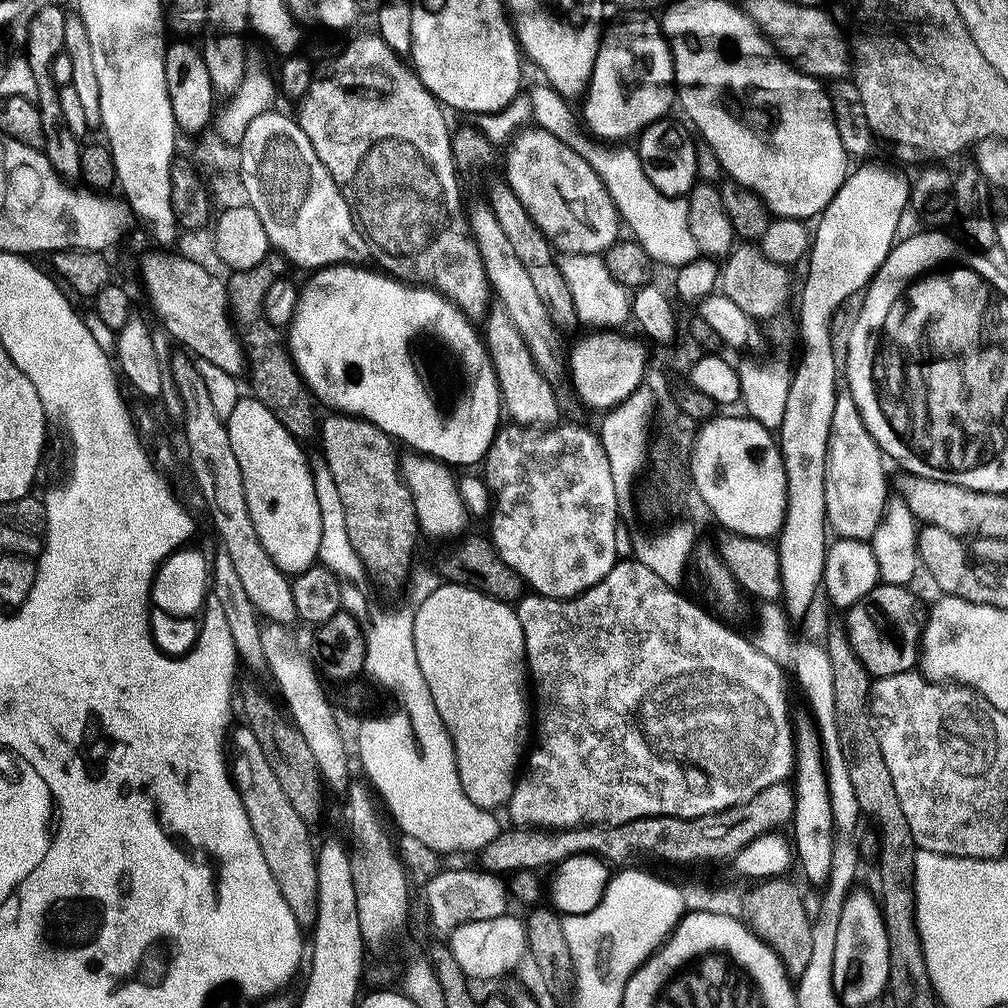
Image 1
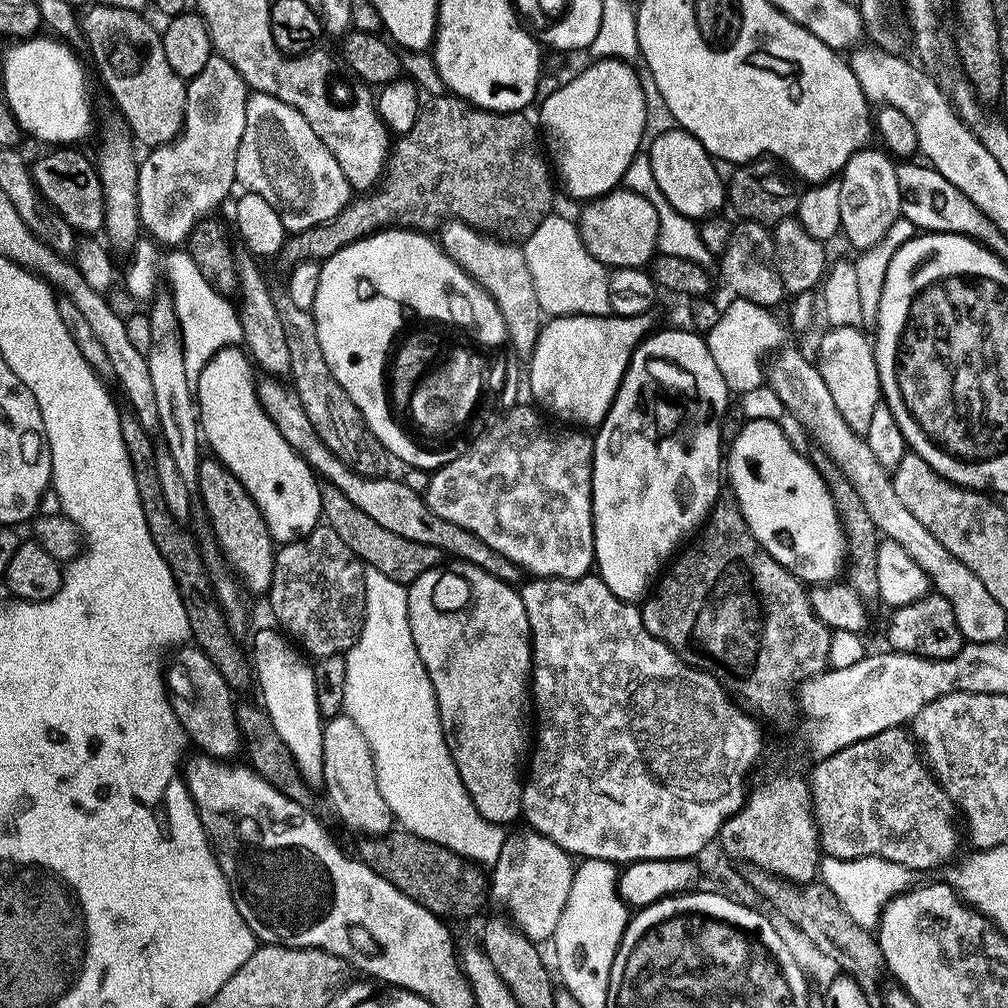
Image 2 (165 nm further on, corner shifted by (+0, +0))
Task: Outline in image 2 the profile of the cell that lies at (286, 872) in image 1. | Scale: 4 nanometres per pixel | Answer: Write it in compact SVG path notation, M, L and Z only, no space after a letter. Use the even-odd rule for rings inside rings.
M187 645L175 653L176 658L171 657L165 669L165 684L168 687L169 697L173 703L176 717L193 745L197 744L201 753L213 756L215 760L232 762L237 759L239 752L245 751L245 738L239 730L239 722L236 714L237 703L234 690L229 686L221 671L214 666L210 658L198 646Z

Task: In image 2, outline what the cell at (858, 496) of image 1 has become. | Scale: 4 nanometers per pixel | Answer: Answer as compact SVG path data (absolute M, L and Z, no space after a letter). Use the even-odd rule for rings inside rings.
M833 328L826 332L820 344L820 373L822 378L826 378L830 394L834 394L834 403L838 405L842 418L846 418L846 426L850 426L850 430L859 436L867 437L874 410L882 402L873 341L859 328Z

